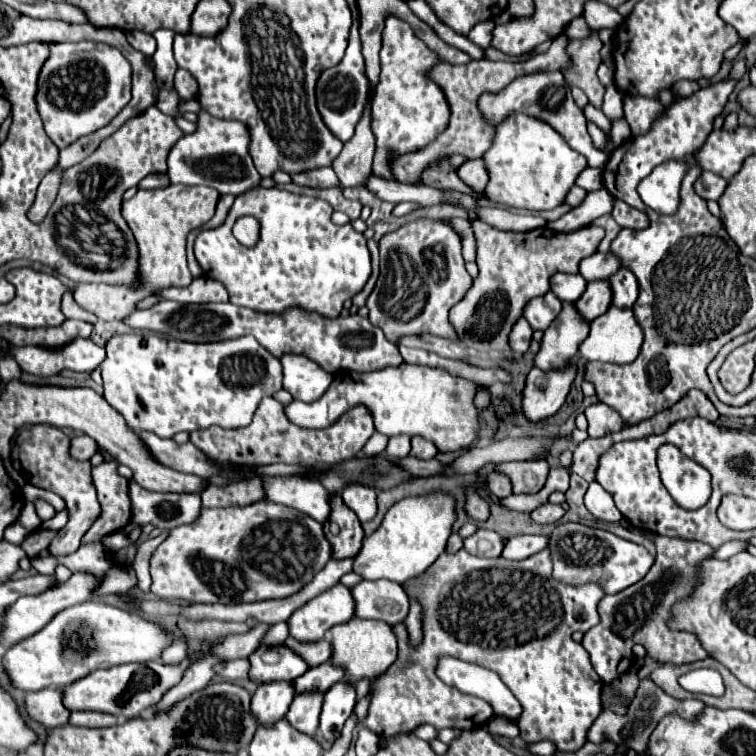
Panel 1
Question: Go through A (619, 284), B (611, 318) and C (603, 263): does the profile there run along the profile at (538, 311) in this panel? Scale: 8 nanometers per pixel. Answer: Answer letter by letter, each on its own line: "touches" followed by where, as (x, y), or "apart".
A: apart
B: apart
C: apart

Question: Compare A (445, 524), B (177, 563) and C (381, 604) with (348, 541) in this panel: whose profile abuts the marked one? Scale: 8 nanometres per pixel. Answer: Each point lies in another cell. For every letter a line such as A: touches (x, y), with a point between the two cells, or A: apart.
A: touches (360, 547)
B: touches (327, 539)
C: apart

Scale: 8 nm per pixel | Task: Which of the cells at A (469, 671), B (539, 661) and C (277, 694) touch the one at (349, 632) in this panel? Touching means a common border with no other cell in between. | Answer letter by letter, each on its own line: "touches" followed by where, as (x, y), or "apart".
A: apart
B: touches (396, 657)
C: apart

